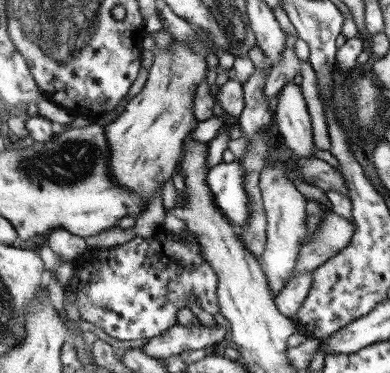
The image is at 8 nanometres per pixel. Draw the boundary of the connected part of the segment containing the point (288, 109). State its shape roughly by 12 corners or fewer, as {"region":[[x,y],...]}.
{"region":[[302,85],[278,93],[278,137],[300,158],[313,156],[313,127]]}

